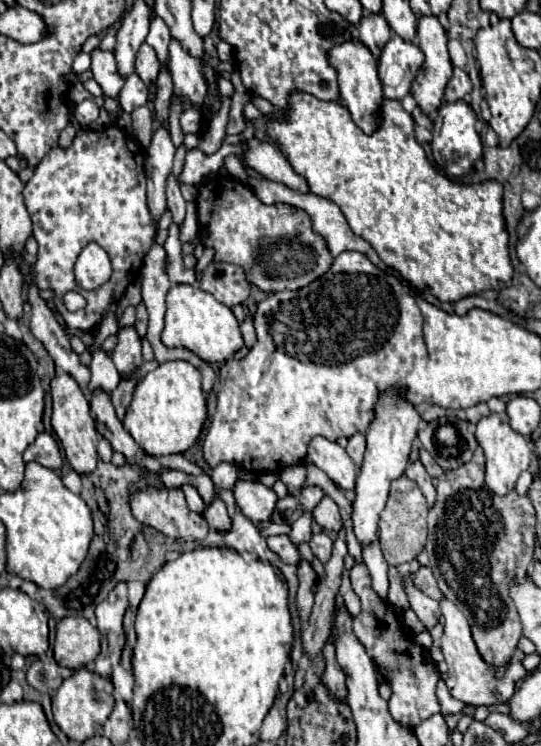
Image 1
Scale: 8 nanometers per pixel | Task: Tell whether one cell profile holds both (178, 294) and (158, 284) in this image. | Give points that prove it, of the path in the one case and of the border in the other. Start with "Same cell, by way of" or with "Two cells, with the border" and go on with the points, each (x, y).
Two cells, with the border (172, 284), (166, 298), (166, 313), (161, 341), (170, 348), (190, 349), (205, 363), (213, 366)

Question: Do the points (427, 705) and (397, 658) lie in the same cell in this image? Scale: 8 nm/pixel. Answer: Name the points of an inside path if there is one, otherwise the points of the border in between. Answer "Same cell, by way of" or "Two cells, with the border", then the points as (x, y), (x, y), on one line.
Same cell, by way of (424, 676)

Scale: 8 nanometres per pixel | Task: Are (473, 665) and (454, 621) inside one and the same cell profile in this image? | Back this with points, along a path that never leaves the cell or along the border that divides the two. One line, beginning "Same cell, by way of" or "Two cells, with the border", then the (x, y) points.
Same cell, by way of (457, 644)

